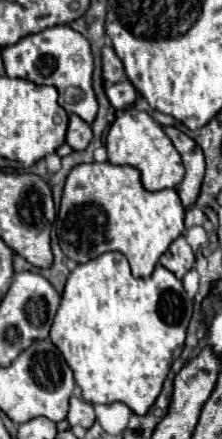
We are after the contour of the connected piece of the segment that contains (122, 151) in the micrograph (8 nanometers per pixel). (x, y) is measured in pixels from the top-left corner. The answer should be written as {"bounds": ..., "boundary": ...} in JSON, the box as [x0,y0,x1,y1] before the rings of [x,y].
{"bounds":[106,107,184,191],"boundary":[[[130,107],[122,115],[118,115],[106,135],[106,149],[108,161],[112,165],[132,165],[140,171],[146,191],[176,189],[184,179],[184,165],[178,151],[174,149],[164,129],[156,121],[152,121],[146,111],[136,111],[134,107]]]}

